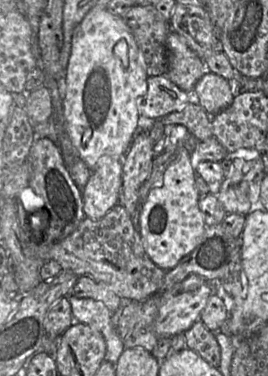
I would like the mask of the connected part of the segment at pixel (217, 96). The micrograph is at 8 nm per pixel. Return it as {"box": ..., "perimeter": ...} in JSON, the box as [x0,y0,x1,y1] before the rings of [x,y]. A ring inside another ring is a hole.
{"box":[193,72,236,115],"perimeter":[[[212,72],[202,76],[193,91],[197,94],[199,104],[209,115],[216,115],[230,106],[236,96],[233,82]]]}

